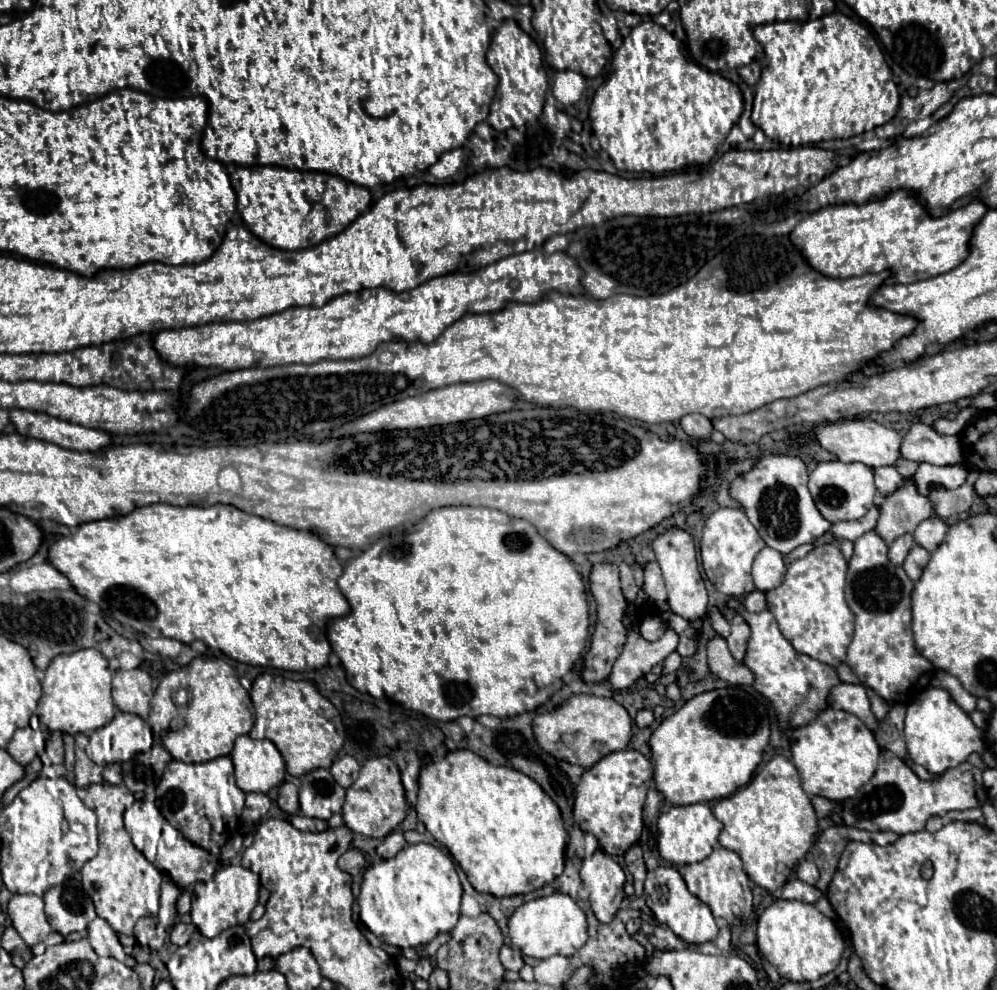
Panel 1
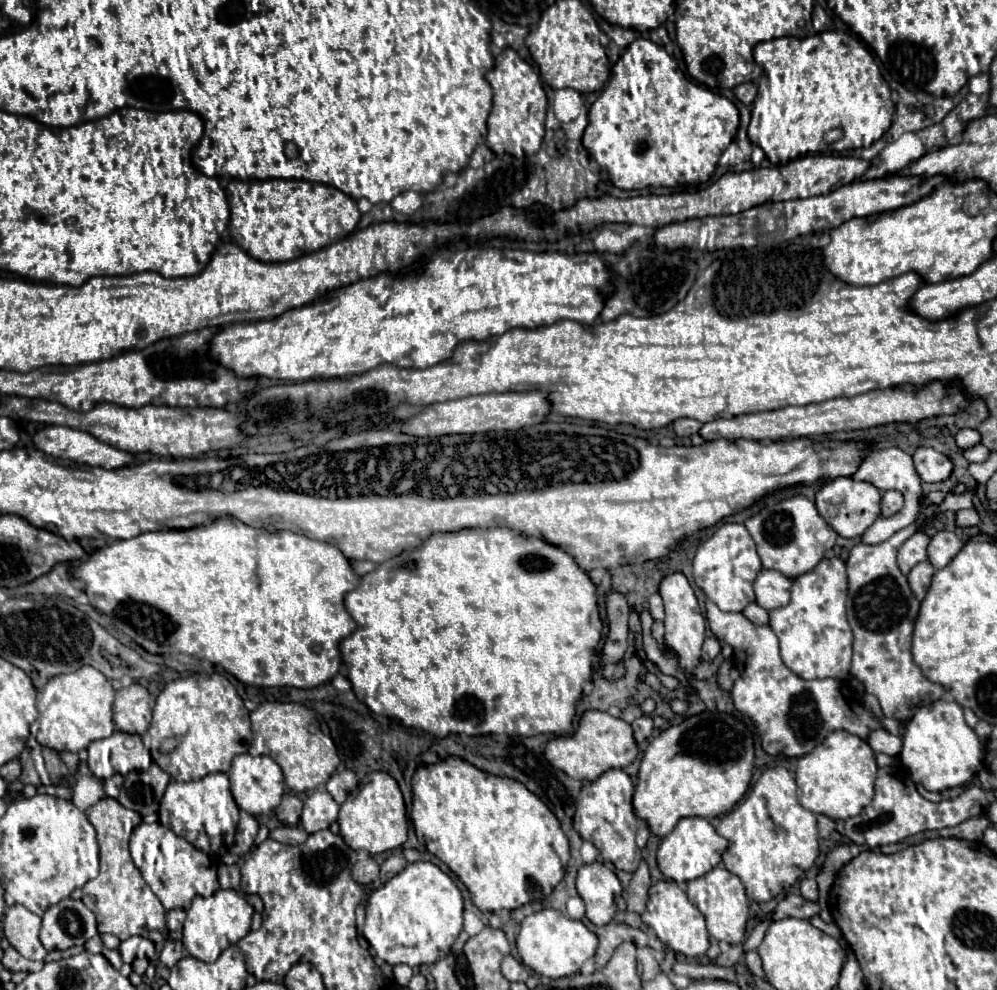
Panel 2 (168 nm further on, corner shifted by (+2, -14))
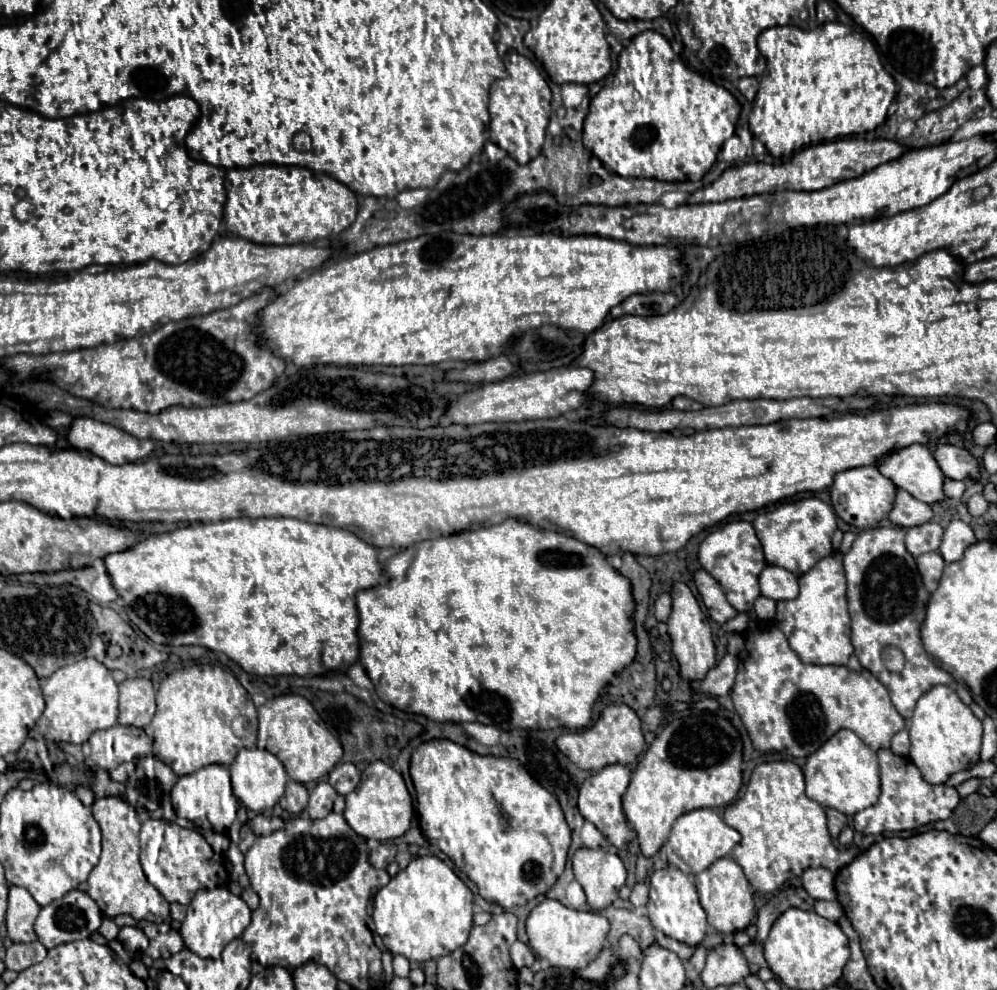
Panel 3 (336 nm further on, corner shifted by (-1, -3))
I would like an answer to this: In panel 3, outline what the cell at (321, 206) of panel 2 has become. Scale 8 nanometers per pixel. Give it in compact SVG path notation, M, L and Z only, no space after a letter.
M253 165L247 169L229 169L225 175L225 225L227 229L247 241L265 245L293 245L329 239L345 231L357 217L357 195L337 179L305 167L285 165Z

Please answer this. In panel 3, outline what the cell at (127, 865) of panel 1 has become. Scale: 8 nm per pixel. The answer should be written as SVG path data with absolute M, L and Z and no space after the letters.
M103 797L103 799L95 799L93 817L101 827L103 853L101 853L101 859L99 859L97 867L91 871L91 875L87 879L89 897L109 917L127 913L133 919L163 923L169 917L169 903L147 881L147 877L141 869L141 863L139 863L139 829L141 829L141 821L137 817L137 811L119 797Z

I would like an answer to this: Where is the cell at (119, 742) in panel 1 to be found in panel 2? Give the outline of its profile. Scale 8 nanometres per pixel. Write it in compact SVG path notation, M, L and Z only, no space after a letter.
M116 730L104 740L94 740L88 746L88 768L90 772L106 780L114 774L128 774L132 770L148 770L152 756L138 734L126 734Z

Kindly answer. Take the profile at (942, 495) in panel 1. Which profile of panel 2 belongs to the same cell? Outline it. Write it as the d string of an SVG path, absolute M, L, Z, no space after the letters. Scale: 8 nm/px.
M958 510L956 512L956 526L966 528L966 526L976 526L978 524L978 512L976 510Z

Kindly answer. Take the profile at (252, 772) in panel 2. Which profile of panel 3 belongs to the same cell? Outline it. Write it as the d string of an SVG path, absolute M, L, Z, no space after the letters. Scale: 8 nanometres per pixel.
M241 749L239 755L235 757L233 765L229 767L231 771L231 785L233 785L233 795L251 811L265 811L271 809L279 803L279 799L285 793L285 785L289 781L283 763L269 753L267 749Z

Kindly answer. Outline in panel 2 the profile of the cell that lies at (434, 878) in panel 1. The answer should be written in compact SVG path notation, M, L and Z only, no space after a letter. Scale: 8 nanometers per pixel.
M432 862L408 864L400 874L390 878L386 884L376 888L368 896L366 922L362 934L368 940L368 944L376 950L378 958L388 962L390 966L408 964L414 968L420 964L432 964L438 958L446 956L446 952L452 948L460 932L462 932L462 892L454 884L454 880Z

